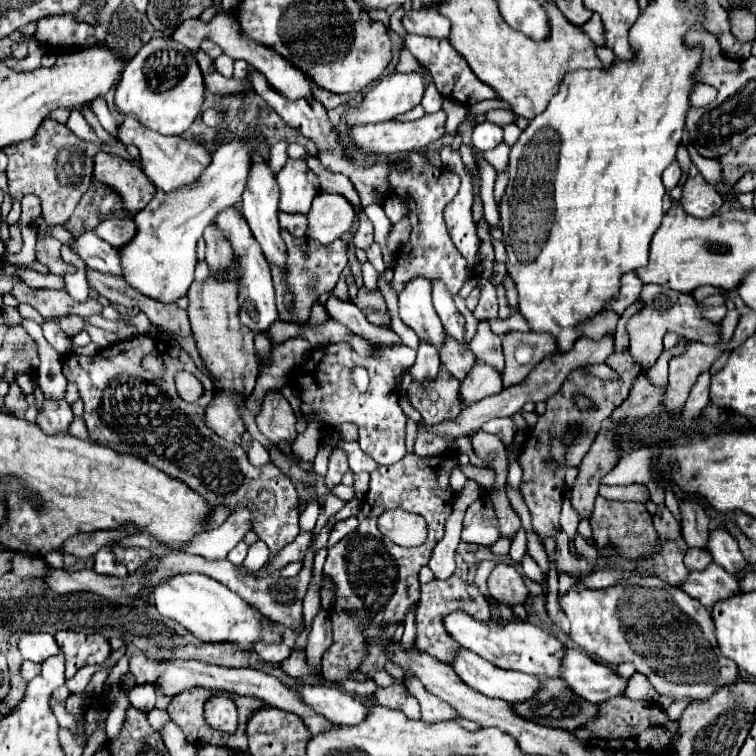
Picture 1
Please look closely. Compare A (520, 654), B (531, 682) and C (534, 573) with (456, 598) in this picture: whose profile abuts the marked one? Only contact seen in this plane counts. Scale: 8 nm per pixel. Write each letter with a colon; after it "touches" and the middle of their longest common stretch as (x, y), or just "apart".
A: touches (464, 613)
B: touches (455, 655)
C: apart

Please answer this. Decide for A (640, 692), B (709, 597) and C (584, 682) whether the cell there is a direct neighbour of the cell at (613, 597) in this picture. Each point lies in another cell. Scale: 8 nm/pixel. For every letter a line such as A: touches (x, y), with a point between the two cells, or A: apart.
A: touches (649, 681)
B: touches (696, 599)
C: touches (594, 658)

